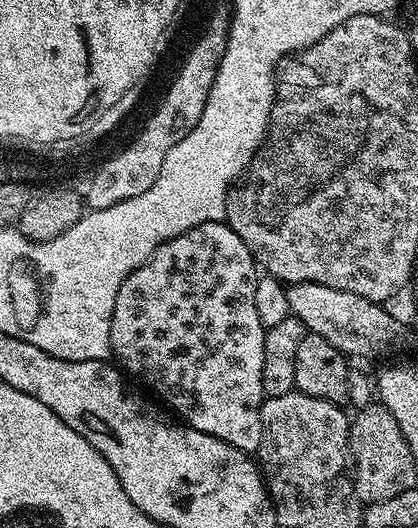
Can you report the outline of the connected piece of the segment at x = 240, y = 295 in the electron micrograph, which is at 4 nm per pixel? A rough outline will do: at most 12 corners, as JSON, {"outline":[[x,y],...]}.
{"outline":[[228,223],[123,281],[111,351],[188,426],[256,453],[259,268]]}

